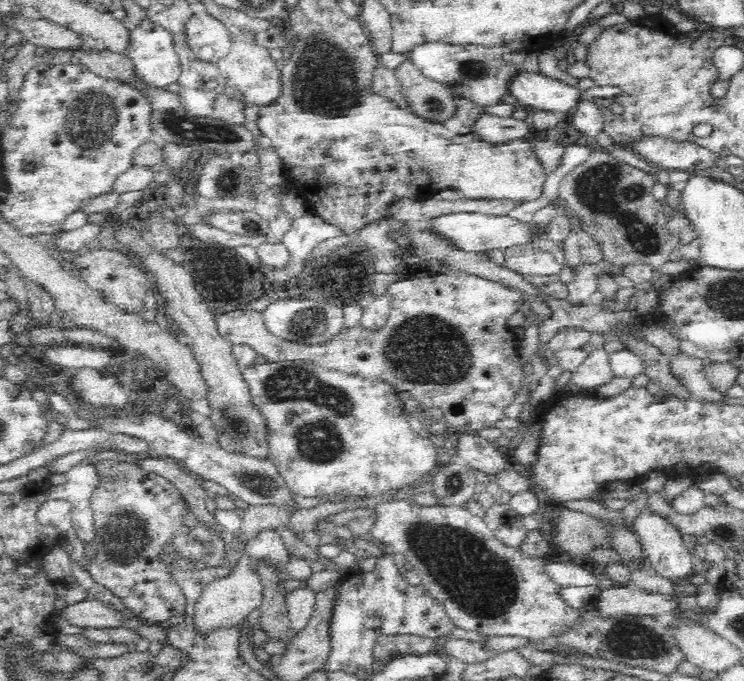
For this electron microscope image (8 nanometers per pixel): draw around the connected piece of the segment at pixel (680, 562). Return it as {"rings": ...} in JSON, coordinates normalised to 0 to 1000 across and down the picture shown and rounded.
{"rings":[[[866,744],[849,769],[851,778],[853,778],[862,796],[866,819],[871,828],[874,828],[872,834],[879,843],[903,852],[919,852],[942,836],[930,825],[929,812],[925,811],[919,802],[919,793],[917,793],[917,780],[911,778],[909,771],[901,768],[895,759],[892,761],[892,758],[887,758],[884,752]]]}

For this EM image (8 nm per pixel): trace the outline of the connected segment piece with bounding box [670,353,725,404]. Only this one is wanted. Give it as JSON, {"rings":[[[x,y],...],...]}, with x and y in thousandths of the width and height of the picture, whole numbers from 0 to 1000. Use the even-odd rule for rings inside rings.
{"rings":[[[921,518],[903,523],[901,529],[906,552],[929,576],[931,584],[946,590],[969,593],[974,577],[961,571],[945,545],[946,530]]]}

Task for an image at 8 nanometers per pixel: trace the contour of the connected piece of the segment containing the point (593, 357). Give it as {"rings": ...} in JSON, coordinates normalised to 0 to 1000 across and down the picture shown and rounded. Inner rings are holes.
{"rings":[[[798,514],[785,532],[767,546],[766,559],[781,571],[797,574],[817,564],[827,554],[820,532],[821,520],[815,514]]]}

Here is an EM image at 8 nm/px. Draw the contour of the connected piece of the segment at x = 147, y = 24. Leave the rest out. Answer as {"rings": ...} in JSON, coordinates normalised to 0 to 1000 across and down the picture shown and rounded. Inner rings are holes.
{"rings":[[[194,28],[176,44],[169,79],[180,90],[183,107],[204,126],[223,129],[242,112],[231,50],[204,28]]]}

